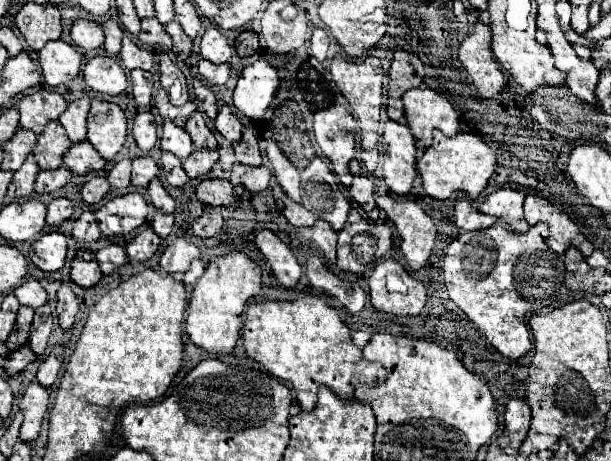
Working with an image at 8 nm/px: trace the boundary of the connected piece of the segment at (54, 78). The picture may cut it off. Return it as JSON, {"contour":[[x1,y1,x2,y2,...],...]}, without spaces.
{"contour":[[62,39,48,41,38,51,38,59,42,65,44,79,50,87,68,83,80,73,80,67,82,67,82,55,76,51,74,45]]}

